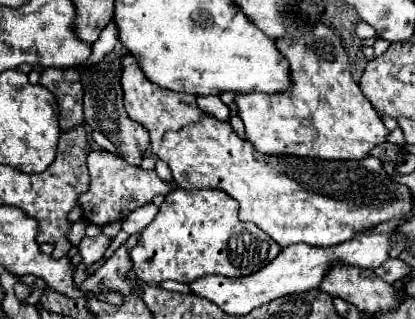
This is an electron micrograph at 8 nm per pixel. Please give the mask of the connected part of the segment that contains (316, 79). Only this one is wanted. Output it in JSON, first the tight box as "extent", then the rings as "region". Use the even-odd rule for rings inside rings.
{"extent":[234,21,390,161],"region":[[[298,21],[292,23],[288,39],[280,39],[276,45],[290,61],[292,91],[280,95],[248,93],[234,99],[246,125],[246,139],[258,153],[348,161],[364,159],[376,145],[386,143],[390,131],[354,81],[342,41],[330,27],[316,23],[312,29]]]}

